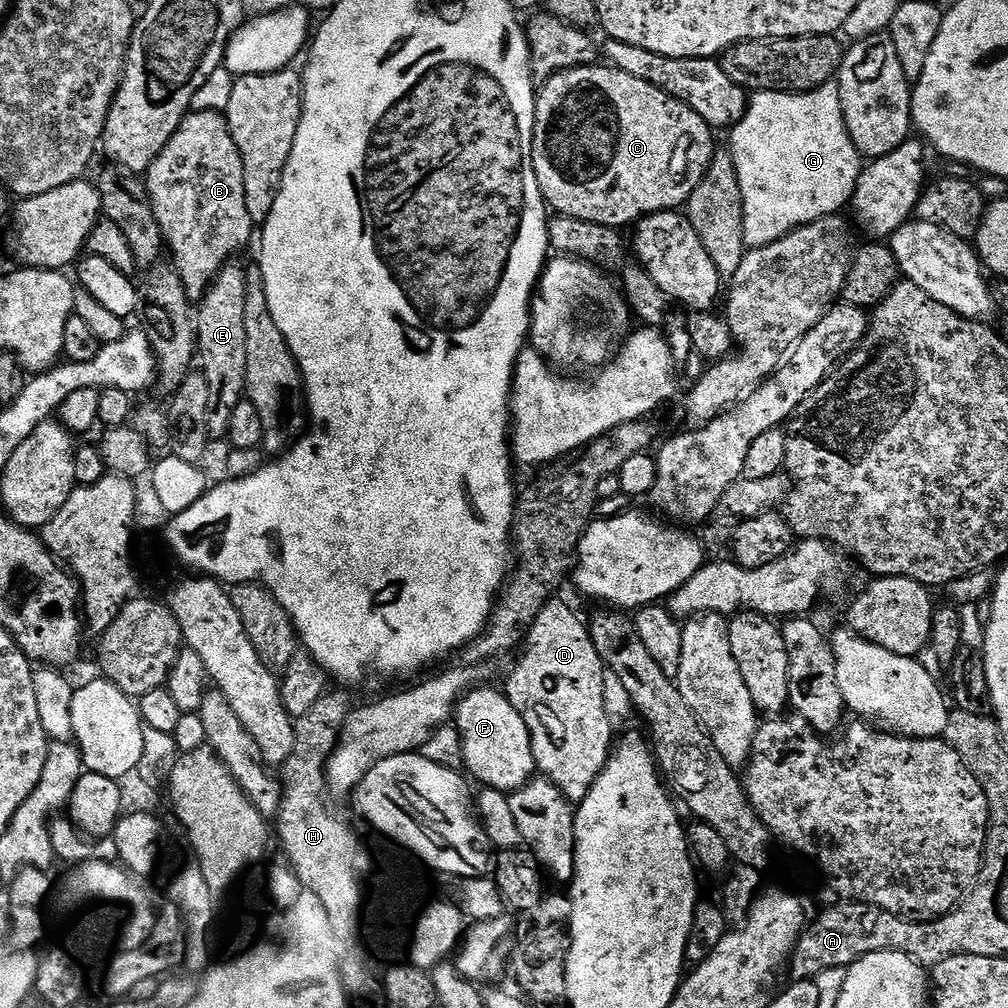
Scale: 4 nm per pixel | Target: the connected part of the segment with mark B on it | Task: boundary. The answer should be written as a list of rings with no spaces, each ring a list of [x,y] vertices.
[[[197,110],[189,111],[184,120],[178,126],[178,130],[172,136],[168,145],[162,150],[162,154],[158,154],[158,158],[154,158],[154,162],[146,173],[146,183],[148,186],[148,200],[152,204],[154,210],[154,218],[158,218],[158,226],[160,233],[164,236],[164,242],[167,251],[172,252],[171,267],[176,269],[176,273],[182,278],[182,286],[188,291],[189,301],[196,302],[201,299],[208,288],[212,285],[212,281],[224,269],[224,265],[229,263],[236,255],[247,246],[248,243],[253,243],[254,225],[250,218],[250,210],[246,210],[246,182],[244,181],[244,167],[242,166],[242,154],[238,150],[238,146],[234,142],[234,138],[228,129],[227,119],[223,115],[220,116],[216,112],[196,112]]]

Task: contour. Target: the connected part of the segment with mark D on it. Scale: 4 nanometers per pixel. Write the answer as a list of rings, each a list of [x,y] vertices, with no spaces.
[[[549,599],[548,603],[542,605],[540,613],[528,625],[522,640],[523,647],[528,649],[517,658],[516,665],[508,676],[506,695],[524,719],[539,775],[551,780],[569,801],[579,802],[592,789],[592,781],[596,779],[613,743],[613,721],[604,709],[606,669],[598,658],[589,625],[580,621],[579,614],[570,605],[556,599]]]

